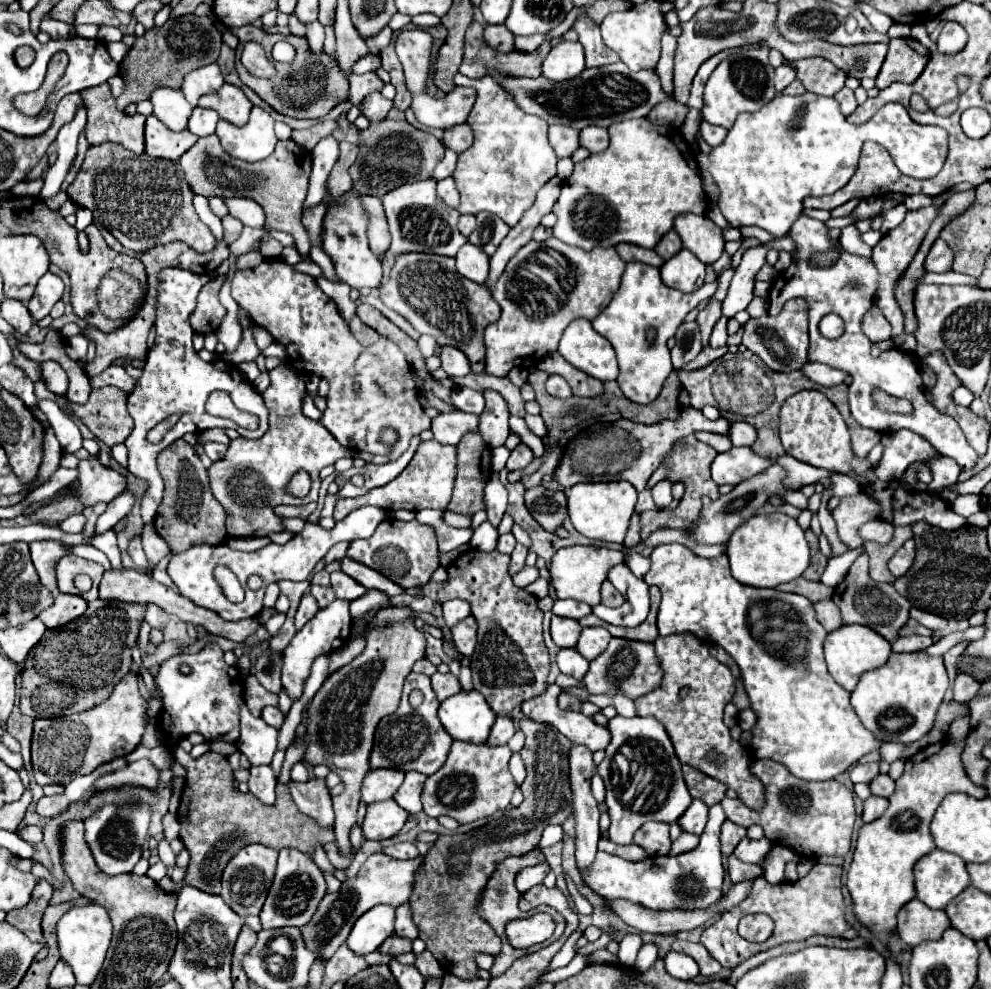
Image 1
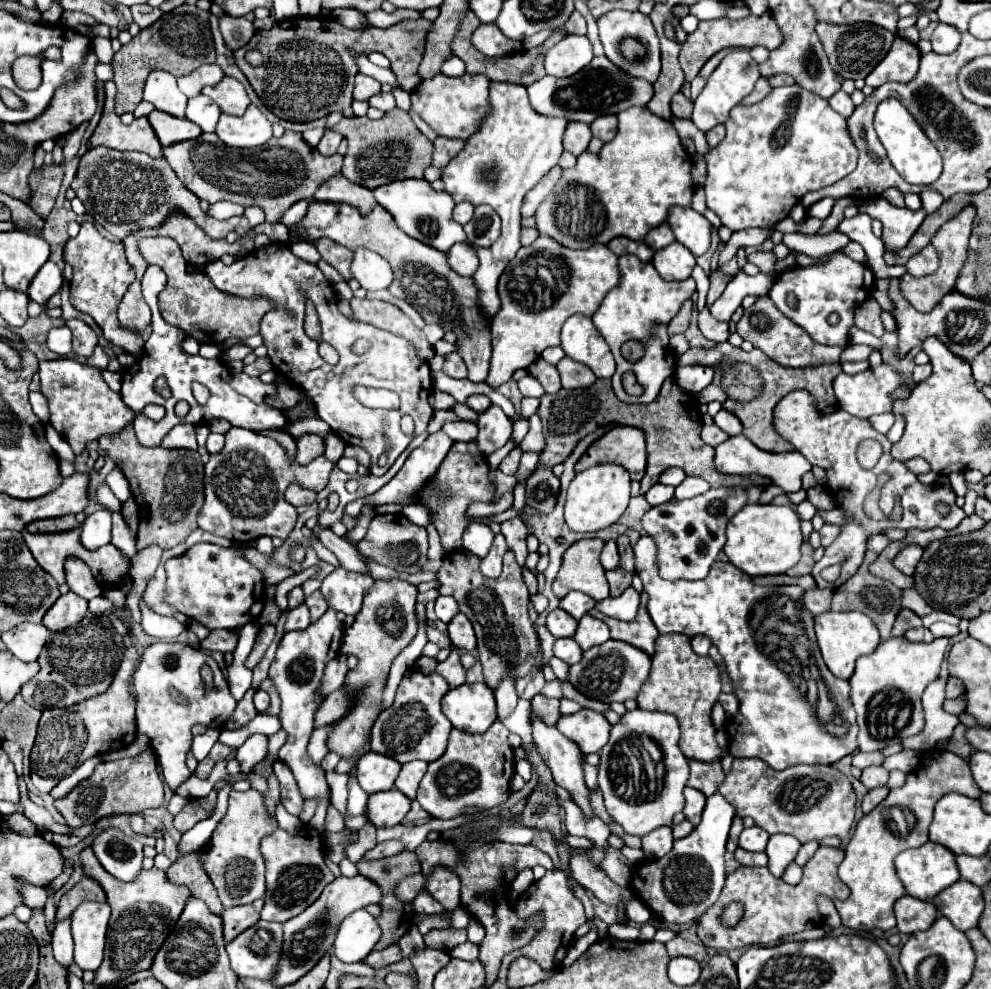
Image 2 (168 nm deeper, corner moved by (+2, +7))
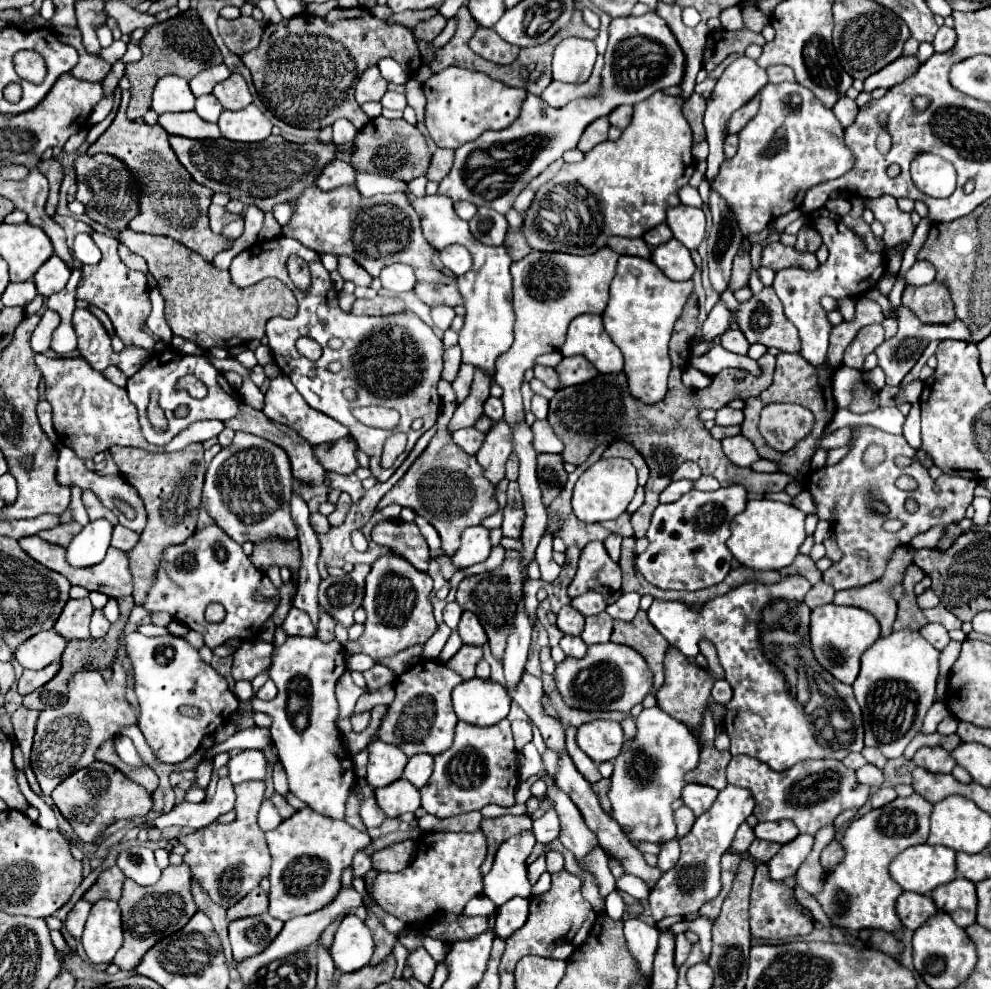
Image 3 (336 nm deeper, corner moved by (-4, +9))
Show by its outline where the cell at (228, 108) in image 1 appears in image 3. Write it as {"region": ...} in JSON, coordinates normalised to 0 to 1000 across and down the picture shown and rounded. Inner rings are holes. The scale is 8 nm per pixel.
{"region":[[[234,74],[228,82],[220,84],[214,94],[224,104],[224,108],[232,110],[232,112],[246,110],[248,106],[254,104],[254,96],[252,96],[250,86],[242,74]]]}

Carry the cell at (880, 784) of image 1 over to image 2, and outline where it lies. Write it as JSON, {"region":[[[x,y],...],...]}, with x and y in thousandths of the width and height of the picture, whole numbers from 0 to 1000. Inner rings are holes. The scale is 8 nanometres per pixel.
{"region":[[[874,776],[874,778],[870,780],[868,790],[870,790],[876,798],[890,796],[890,794],[894,794],[894,790],[896,790],[896,780],[894,780],[892,776]]]}

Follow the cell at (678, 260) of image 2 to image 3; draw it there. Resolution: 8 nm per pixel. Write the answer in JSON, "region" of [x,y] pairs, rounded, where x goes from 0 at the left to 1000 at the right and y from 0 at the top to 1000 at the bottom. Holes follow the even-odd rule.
{"region":[[[682,242],[658,252],[658,264],[668,272],[668,276],[680,284],[694,284],[702,268],[696,260],[696,254]]]}

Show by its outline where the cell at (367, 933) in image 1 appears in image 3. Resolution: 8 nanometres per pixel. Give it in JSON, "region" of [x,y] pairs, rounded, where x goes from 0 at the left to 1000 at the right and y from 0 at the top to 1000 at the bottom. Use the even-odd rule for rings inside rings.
{"region":[[[351,923],[337,947],[333,966],[339,974],[339,980],[353,984],[373,974],[377,964],[377,947],[373,937],[357,923]]]}

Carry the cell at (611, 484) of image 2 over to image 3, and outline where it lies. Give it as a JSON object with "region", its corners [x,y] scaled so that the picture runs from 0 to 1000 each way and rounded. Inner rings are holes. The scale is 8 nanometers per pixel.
{"region":[[[605,464],[597,472],[593,472],[581,486],[577,501],[577,515],[581,523],[589,529],[622,525],[632,517],[634,509],[640,503],[642,492],[644,492],[642,474],[634,464]]]}

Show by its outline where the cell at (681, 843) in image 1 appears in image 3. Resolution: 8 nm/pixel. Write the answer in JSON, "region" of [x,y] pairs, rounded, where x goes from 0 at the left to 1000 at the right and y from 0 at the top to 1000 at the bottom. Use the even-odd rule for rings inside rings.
{"region":[[[688,814],[684,820],[680,820],[680,828],[682,828],[682,836],[684,836],[684,846],[690,846],[702,830],[700,822],[692,814]]]}

